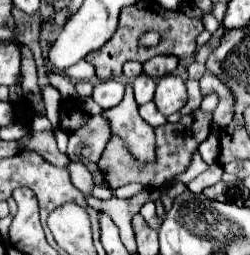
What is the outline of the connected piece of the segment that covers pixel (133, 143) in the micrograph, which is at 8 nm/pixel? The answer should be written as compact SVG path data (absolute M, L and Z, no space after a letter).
M126 86L122 102L114 108L102 112L110 124L110 134L122 138L128 152L142 164L156 160L156 138L154 128L150 128L138 114L138 104L134 102L132 86Z

